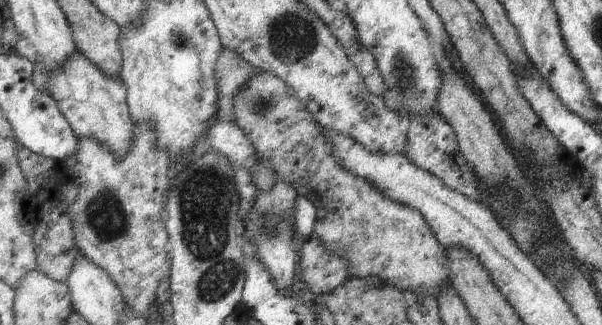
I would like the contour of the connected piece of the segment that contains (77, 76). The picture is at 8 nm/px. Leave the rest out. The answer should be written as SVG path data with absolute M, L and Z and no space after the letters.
M80 51L50 74L48 95L71 125L79 139L88 138L106 146L110 153L122 158L133 144L134 123L129 114L125 84L118 78L104 75Z

